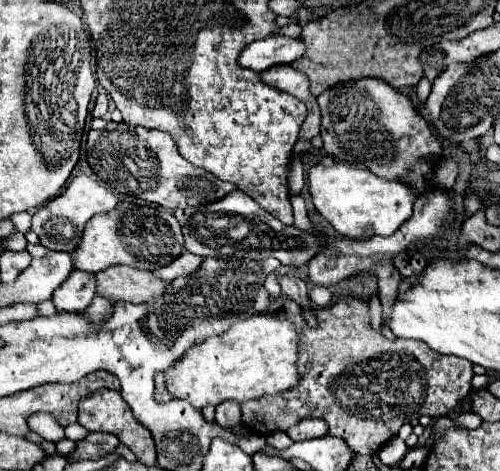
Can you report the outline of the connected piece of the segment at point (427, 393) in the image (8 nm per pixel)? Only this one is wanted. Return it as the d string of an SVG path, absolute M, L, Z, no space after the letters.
M285 297L281 301L281 309L277 311L277 315L291 319L301 339L299 353L301 383L295 385L293 389L243 403L241 405L243 423L249 427L251 433L269 435L273 431L285 431L303 419L323 419L329 425L327 435L343 439L359 455L369 455L377 453L387 441L397 437L397 431L401 429L403 423L417 421L423 415L445 417L449 415L449 411L455 409L459 399L471 393L473 363L469 363L467 359L459 359L455 355L439 355L433 349L429 349L429 345L423 341L385 339L379 331L371 327L371 319L357 317L361 315L361 299L357 297L339 299L327 307L313 307L311 313L317 317L319 327L309 327L305 323L303 317L305 309L297 305L293 299Z

